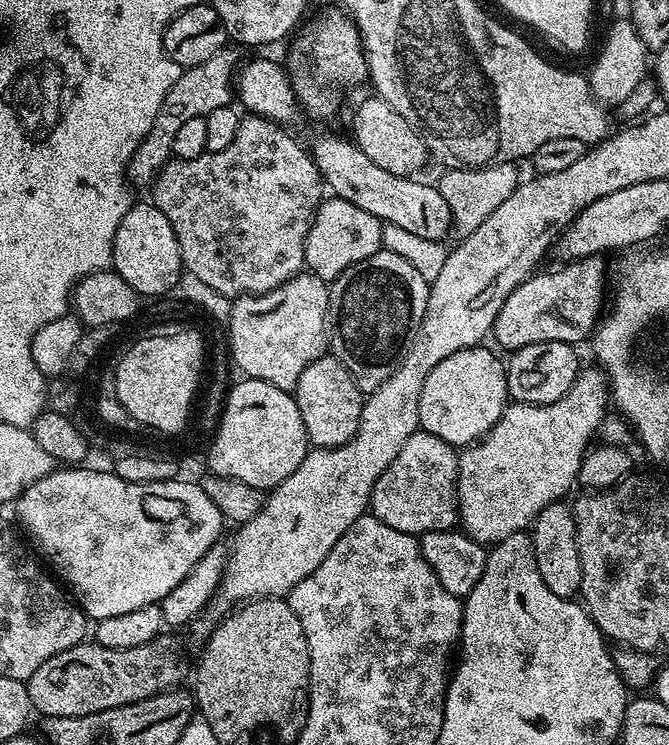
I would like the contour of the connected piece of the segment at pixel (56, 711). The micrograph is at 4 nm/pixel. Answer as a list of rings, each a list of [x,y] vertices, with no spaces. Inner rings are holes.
[[[161,634],[155,640],[142,646],[129,648],[107,648],[95,642],[85,642],[78,646],[70,646],[70,650],[62,650],[62,654],[54,654],[54,658],[46,658],[34,674],[26,681],[30,702],[33,709],[41,717],[46,716],[81,716],[94,714],[102,710],[114,710],[114,706],[126,706],[134,702],[142,702],[159,692],[166,692],[177,687],[176,684],[184,676],[184,656],[180,653],[180,644],[172,636]]]

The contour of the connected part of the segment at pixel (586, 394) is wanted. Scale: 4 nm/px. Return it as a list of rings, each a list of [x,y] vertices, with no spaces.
[[[585,367],[578,373],[576,380],[570,386],[568,393],[553,404],[521,404],[519,402],[509,403],[504,409],[504,415],[498,418],[498,422],[491,428],[487,434],[480,437],[474,444],[469,444],[459,453],[456,462],[456,506],[458,509],[458,524],[464,535],[469,536],[471,540],[478,543],[491,546],[502,542],[502,538],[510,538],[510,534],[518,534],[525,531],[535,521],[537,514],[546,510],[546,506],[563,501],[564,495],[571,490],[572,484],[577,483],[580,475],[580,467],[584,461],[584,453],[589,451],[592,439],[597,439],[600,425],[605,423],[609,408],[610,412],[610,389],[608,387],[608,378],[599,367]]]

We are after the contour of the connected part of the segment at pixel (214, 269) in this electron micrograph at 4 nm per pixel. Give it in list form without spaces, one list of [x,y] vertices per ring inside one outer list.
[[[251,114],[245,115],[238,126],[238,134],[234,138],[234,142],[230,142],[230,146],[226,146],[226,150],[206,151],[198,158],[190,158],[189,160],[169,159],[168,163],[156,173],[156,179],[150,185],[151,203],[155,204],[158,210],[162,210],[162,214],[166,214],[170,226],[174,226],[174,238],[178,238],[183,271],[194,274],[194,278],[206,282],[206,286],[210,286],[210,290],[218,290],[218,294],[229,298],[247,295],[260,296],[263,292],[274,290],[285,284],[290,278],[300,275],[305,267],[304,243],[308,227],[312,224],[312,214],[322,199],[322,193],[320,193],[320,188],[322,192],[322,181],[320,172],[312,161],[311,155],[306,151],[305,145],[303,148],[288,132],[291,131],[276,124],[273,120]]]

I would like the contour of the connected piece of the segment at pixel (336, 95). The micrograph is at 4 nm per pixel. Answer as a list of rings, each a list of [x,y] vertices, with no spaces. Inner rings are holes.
[[[333,6],[318,13],[306,24],[295,33],[291,41],[292,88],[296,91],[299,107],[303,111],[305,108],[316,120],[328,120],[340,108],[340,91],[347,84],[360,84],[368,80],[368,63],[360,41],[360,31],[347,12]]]

